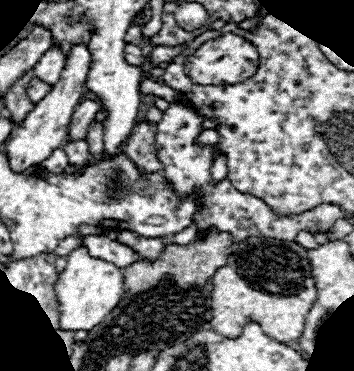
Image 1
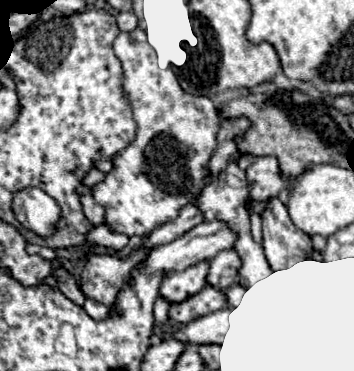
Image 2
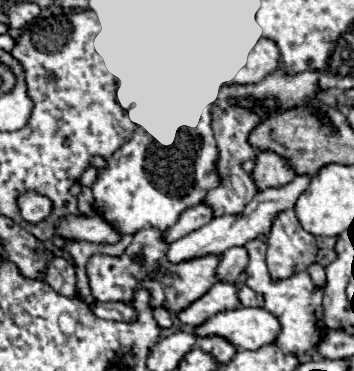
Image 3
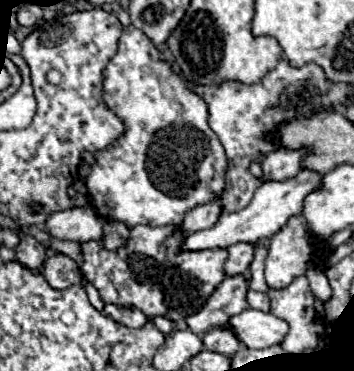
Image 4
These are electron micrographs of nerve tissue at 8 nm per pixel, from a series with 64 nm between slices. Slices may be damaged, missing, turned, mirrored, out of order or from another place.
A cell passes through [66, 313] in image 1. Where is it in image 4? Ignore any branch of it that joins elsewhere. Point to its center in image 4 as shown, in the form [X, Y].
[345, 195]

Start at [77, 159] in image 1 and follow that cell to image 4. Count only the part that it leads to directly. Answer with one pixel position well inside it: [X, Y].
[240, 257]

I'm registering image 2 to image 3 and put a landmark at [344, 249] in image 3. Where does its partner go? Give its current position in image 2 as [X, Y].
[341, 251]

